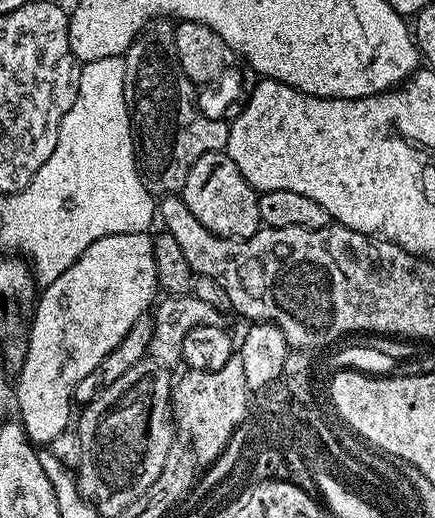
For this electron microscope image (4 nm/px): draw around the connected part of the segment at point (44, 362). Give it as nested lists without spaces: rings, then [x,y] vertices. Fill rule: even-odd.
[[[146,232],[108,234],[92,242],[92,246],[88,246],[88,250],[84,250],[84,254],[80,254],[80,258],[76,258],[60,278],[56,278],[56,282],[41,289],[28,324],[26,356],[16,372],[16,416],[31,444],[48,446],[56,434],[71,427],[70,404],[76,386],[80,386],[80,382],[100,366],[102,359],[124,342],[124,334],[128,334],[128,330],[132,330],[132,326],[136,326],[136,322],[155,307],[159,292],[154,242]]]

